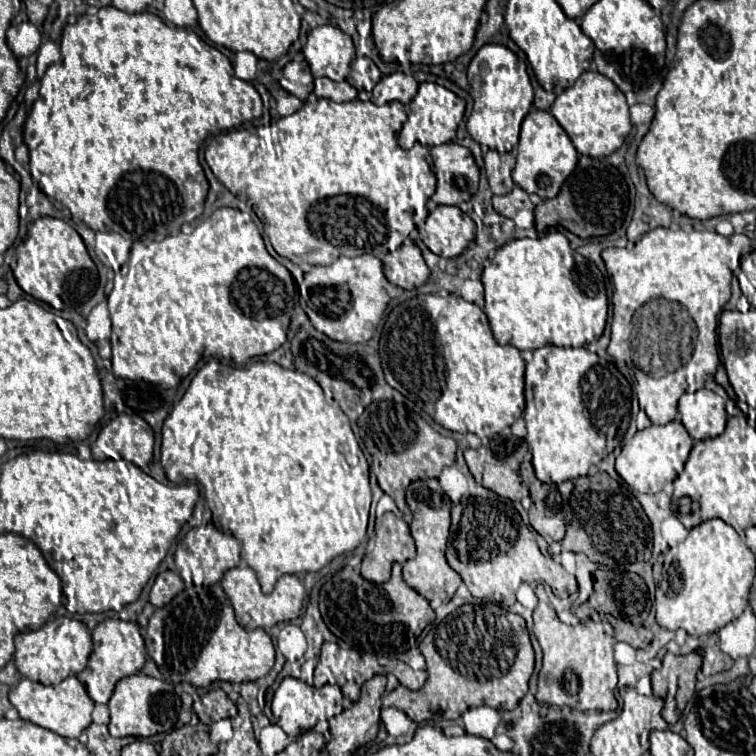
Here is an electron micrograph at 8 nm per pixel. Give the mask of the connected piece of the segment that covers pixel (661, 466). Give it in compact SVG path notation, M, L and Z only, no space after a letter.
M671 421L667 425L651 425L643 431L637 431L635 437L623 445L615 461L615 469L621 479L635 491L659 493L667 481L673 481L683 471L691 447L693 439L689 437L681 421Z

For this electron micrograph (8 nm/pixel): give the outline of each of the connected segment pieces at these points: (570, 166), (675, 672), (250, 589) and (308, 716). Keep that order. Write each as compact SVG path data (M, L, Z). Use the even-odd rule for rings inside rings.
M533 109L521 123L521 141L517 145L517 163L513 169L513 181L527 193L535 193L541 199L551 199L559 193L563 181L577 165L579 153L563 127L553 119L549 111Z
M667 653L662 660L662 667L651 673L653 695L663 699L661 714L669 725L677 723L688 701L694 696L696 675L702 661L699 653L686 656Z
M233 567L229 569L223 579L221 579L221 585L223 585L223 591L227 593L233 609L235 609L235 615L237 615L237 623L241 627L245 627L247 631L251 629L269 629L281 621L291 621L291 619L297 619L299 613L303 609L303 597L305 597L305 587L303 583L295 577L295 575L283 575L275 589L265 595L257 583L257 577L255 577L255 571L251 567Z
M285 677L273 697L273 719L291 737L297 739L305 731L313 729L322 719L330 719L343 711L343 694L339 686L326 684L321 688L303 683L295 677Z

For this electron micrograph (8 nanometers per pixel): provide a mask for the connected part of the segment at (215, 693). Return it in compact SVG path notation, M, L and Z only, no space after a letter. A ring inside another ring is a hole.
M213 689L207 695L203 695L201 699L194 701L192 710L200 722L206 725L237 715L235 703L227 697L227 693L223 689Z

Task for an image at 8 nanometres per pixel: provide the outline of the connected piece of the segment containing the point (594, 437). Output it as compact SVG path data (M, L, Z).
M547 345L533 351L533 359L525 367L525 401L525 441L531 447L535 475L541 483L561 483L585 477L591 467L599 465L603 457L607 457L623 441L631 419L629 381L619 373L619 369L611 361L601 359L585 347L563 349Z

